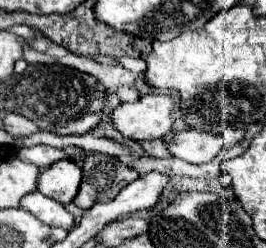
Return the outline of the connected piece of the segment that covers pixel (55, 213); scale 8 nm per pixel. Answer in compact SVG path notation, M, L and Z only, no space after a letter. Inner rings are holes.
M29 192L25 198L21 198L21 208L37 216L43 224L61 226L65 230L73 228L73 216L65 210L65 206L43 196L41 192Z

